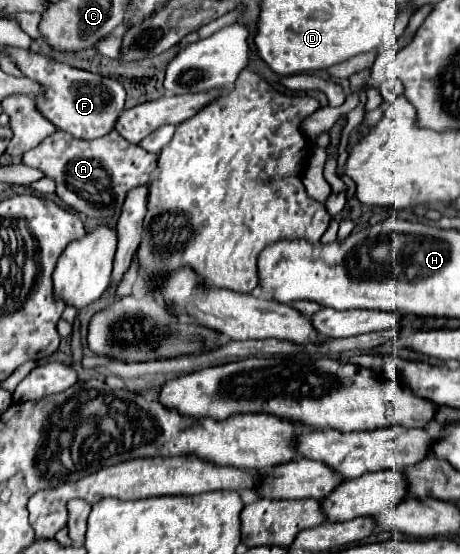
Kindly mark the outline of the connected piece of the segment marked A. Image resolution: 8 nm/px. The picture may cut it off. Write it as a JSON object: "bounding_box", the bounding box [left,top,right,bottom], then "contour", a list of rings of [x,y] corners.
{"bounding_box":[22,129,156,221],"contour":[[[116,129],[110,131],[108,135],[104,135],[100,139],[92,139],[92,141],[82,141],[82,139],[76,139],[76,137],[68,135],[66,131],[56,131],[54,135],[46,137],[38,147],[28,151],[22,161],[24,161],[24,165],[40,169],[40,171],[46,173],[46,177],[54,179],[58,197],[70,209],[74,209],[76,213],[84,213],[84,215],[88,215],[92,219],[98,219],[98,221],[112,221],[120,213],[128,191],[132,187],[146,185],[152,179],[152,175],[156,173],[156,155],[144,151],[140,145],[128,143],[126,139],[122,139],[118,135]]]}

